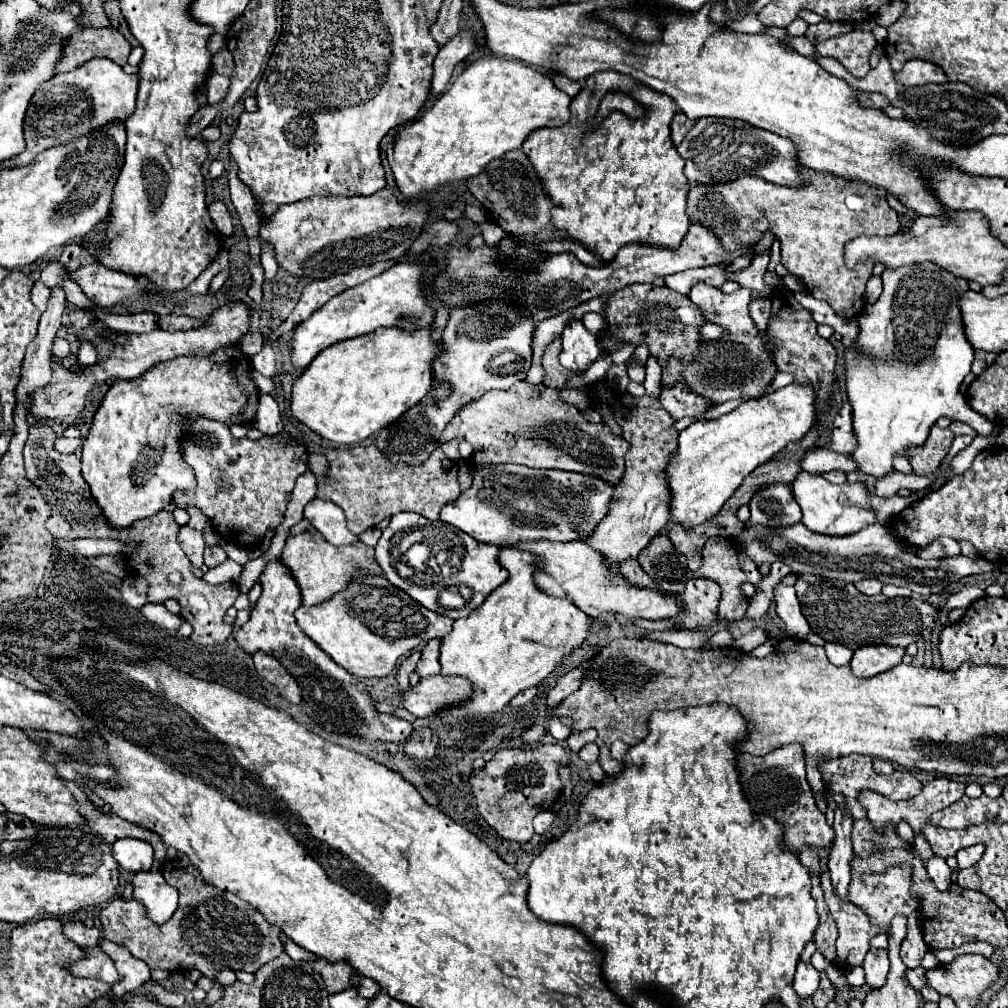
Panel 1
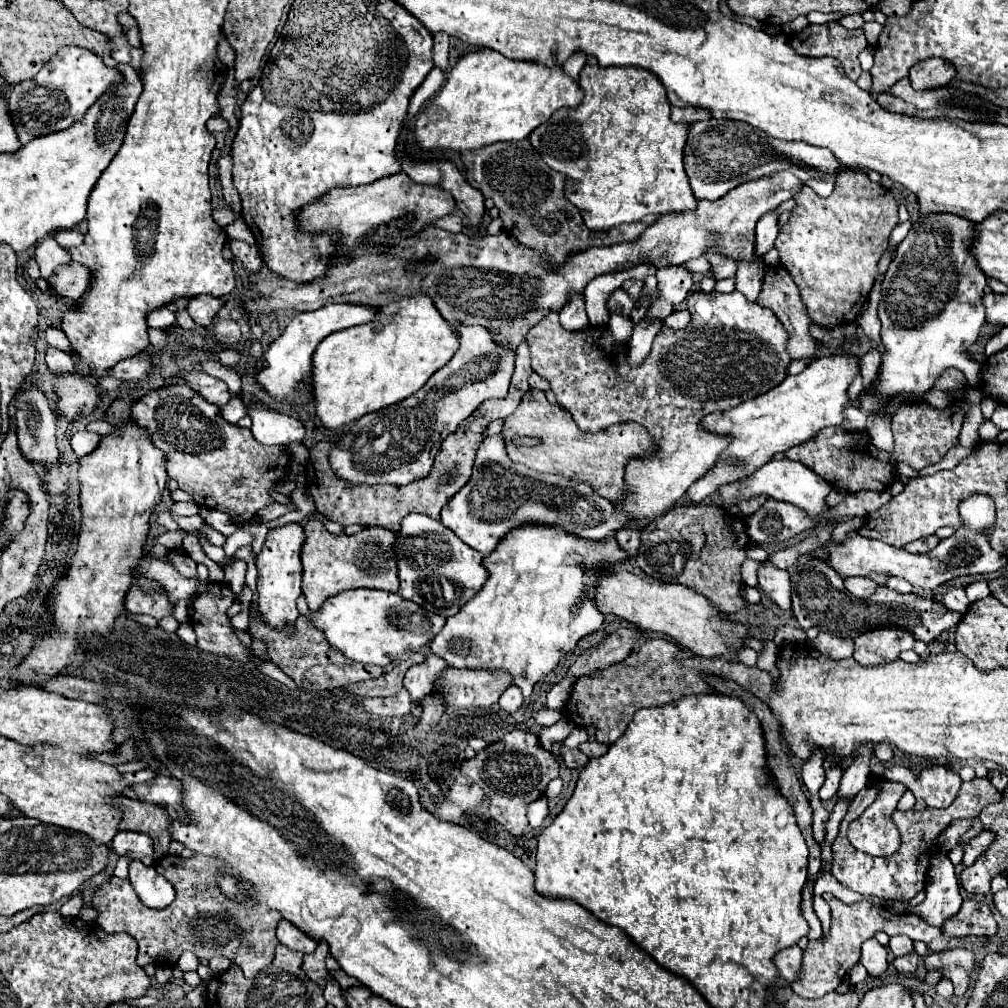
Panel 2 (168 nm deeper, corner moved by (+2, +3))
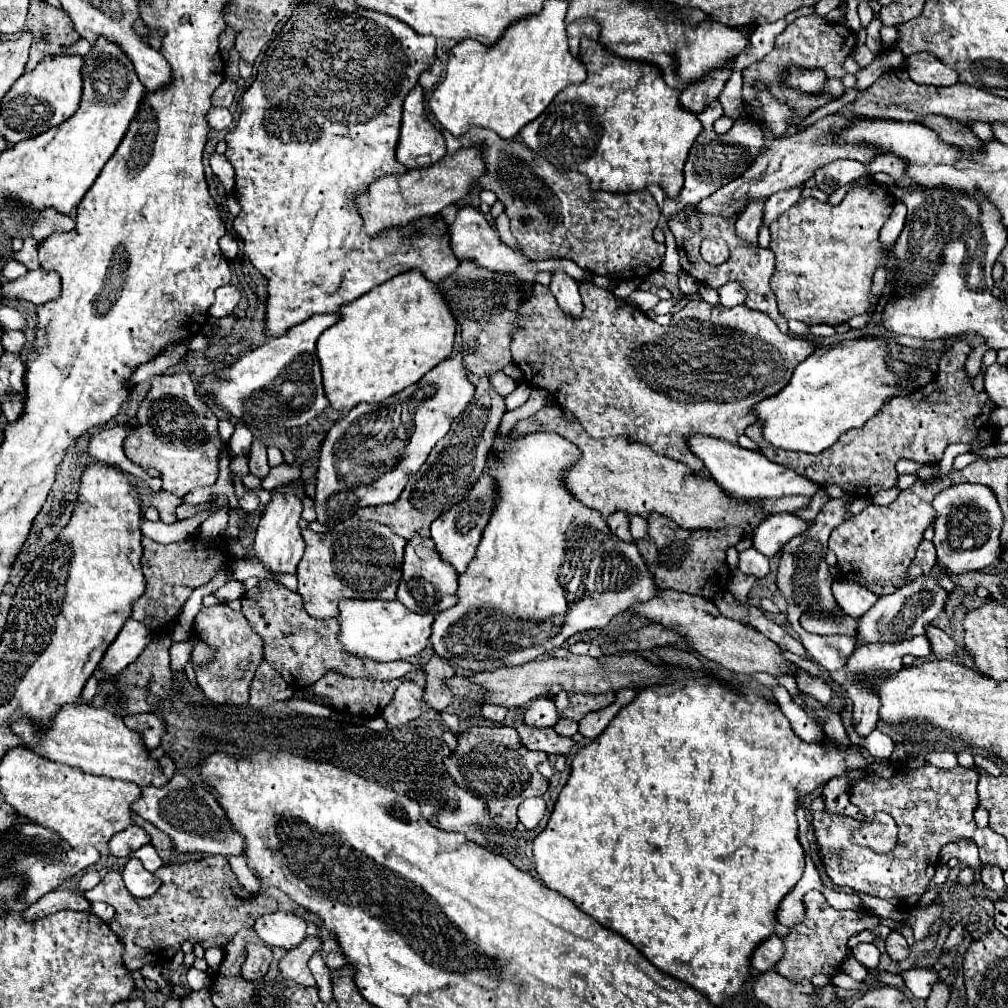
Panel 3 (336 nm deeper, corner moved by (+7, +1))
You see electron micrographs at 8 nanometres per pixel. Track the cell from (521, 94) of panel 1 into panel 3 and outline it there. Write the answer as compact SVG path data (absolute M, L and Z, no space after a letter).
M549 1L545 3L539 15L531 15L529 19L521 19L515 23L509 33L505 33L497 47L485 47L473 39L465 39L451 49L445 79L437 85L429 99L429 109L433 113L435 123L443 129L451 131L455 137L465 135L471 127L493 129L501 139L515 137L527 123L537 119L553 101L553 97L569 85L581 85L587 77L587 71L579 59L573 59L567 45L565 35L565 1Z

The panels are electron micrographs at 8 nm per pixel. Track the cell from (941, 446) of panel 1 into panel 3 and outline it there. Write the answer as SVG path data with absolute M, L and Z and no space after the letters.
M955 341L939 361L939 371L935 381L905 395L895 397L885 403L885 407L865 423L861 429L851 429L843 433L829 449L819 455L793 453L785 449L769 447L761 439L759 423L747 427L745 435L759 443L761 453L775 463L793 467L797 473L819 485L837 485L849 497L871 499L877 491L891 489L897 483L895 463L899 459L911 459L917 463L935 465L941 461L943 451L951 443L971 443L975 437L983 437L983 445L997 443L997 429L989 425L989 415L995 409L987 393L975 393L971 381L961 369L971 347L965 341Z

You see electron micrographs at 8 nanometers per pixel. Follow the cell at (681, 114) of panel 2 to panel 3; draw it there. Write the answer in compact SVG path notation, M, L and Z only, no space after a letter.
M717 71L713 79L705 79L705 83L699 83L697 87L689 87L689 91L683 91L679 97L681 109L691 113L701 113L711 101L715 101L721 95L729 75L731 71Z

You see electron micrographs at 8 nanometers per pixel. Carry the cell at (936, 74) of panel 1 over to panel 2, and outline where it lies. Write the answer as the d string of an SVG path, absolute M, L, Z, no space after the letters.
M926 59L910 69L910 83L914 89L934 89L948 85L956 77L954 65L946 63L944 59Z

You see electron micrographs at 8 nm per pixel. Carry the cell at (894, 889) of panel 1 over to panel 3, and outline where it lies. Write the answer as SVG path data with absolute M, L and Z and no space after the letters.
M925 763L915 771L899 767L897 775L889 781L883 781L877 775L865 775L859 783L855 783L851 787L853 805L857 805L863 813L867 807L873 807L873 811L887 811L895 817L899 841L889 855L877 855L867 851L867 847L851 843L849 835L853 833L857 821L845 815L827 815L823 811L823 801L815 799L811 803L815 841L819 845L819 857L825 863L827 875L835 885L847 885L871 897L885 899L897 909L917 905L935 873L941 847L949 841L971 839L977 829L973 821L973 813L979 803L977 781L979 773L973 769L955 767L951 771L943 771L931 763Z

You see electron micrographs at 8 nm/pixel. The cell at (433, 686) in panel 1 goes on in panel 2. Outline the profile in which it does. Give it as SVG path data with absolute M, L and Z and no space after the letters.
M448 667L438 677L436 685L442 687L444 701L450 707L490 707L498 703L498 697L504 689L512 685L510 673L498 673L490 669L472 671L472 669L454 669Z

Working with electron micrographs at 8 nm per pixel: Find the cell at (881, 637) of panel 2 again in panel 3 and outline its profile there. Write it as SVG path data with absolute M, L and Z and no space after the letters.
M925 575L925 579L915 579L909 585L899 587L895 593L879 597L877 603L857 621L857 643L897 643L905 639L913 639L917 635L925 635L925 627L943 611L949 593L933 579L933 575Z

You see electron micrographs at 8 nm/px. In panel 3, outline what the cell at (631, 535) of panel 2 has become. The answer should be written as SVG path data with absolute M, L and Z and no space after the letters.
M621 511L619 513L613 513L613 515L607 517L607 525L609 525L611 533L615 533L621 541L625 541L625 543L631 543L633 541L633 537L629 533L629 515L625 515Z

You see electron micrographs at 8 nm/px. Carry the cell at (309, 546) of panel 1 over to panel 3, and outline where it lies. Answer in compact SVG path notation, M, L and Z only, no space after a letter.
M349 517L335 525L333 533L315 533L309 527L303 529L305 539L305 555L297 565L299 579L299 595L305 601L305 611L311 617L337 617L337 603L341 599L395 599L395 591L401 579L401 563L405 539L395 535L389 527L379 525L375 521L365 521L357 517Z

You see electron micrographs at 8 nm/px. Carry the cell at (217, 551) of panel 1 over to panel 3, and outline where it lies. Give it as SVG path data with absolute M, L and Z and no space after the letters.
M159 491L159 493L151 493L151 503L157 507L163 523L177 523L175 509L177 505L181 505L181 499L177 499L175 495L169 495L167 491Z

